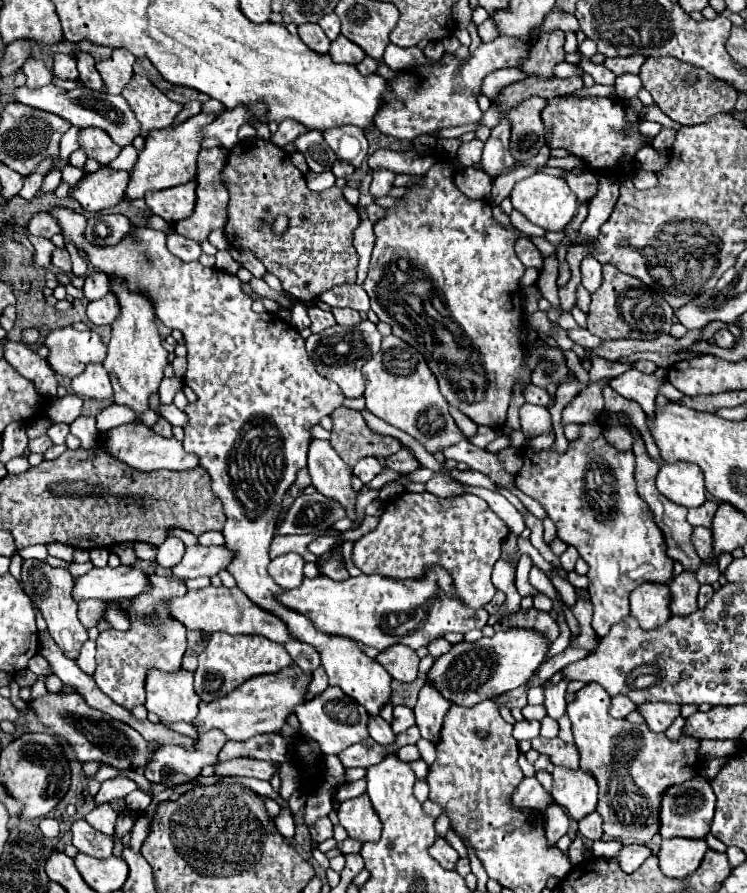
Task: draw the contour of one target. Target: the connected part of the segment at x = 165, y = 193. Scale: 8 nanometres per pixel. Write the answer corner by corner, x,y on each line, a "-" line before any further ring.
190,180
182,186
158,190
158,192
146,192
144,200
148,208
164,218
168,224
174,224
182,218
188,218
194,212
194,202
196,202
196,182

